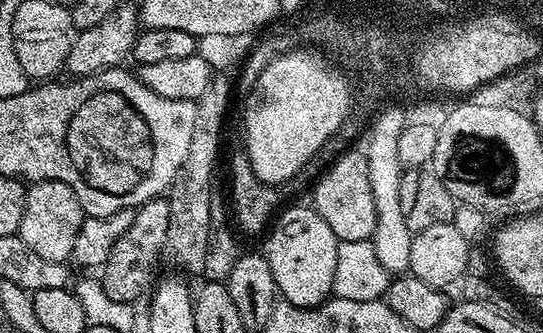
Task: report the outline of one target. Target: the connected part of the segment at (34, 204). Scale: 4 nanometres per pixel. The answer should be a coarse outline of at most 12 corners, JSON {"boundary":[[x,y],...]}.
{"boundary":[[59,180],[25,189],[16,235],[32,254],[66,264],[83,219]]}

